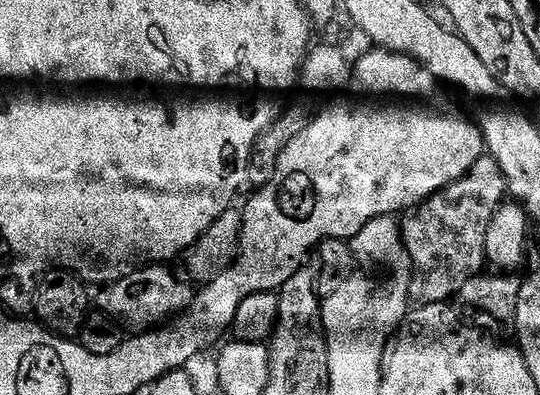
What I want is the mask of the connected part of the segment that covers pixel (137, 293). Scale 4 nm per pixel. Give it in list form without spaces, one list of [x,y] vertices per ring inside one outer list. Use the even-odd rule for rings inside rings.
[[[163,265],[145,266],[130,276],[111,283],[101,296],[103,313],[133,326],[133,331],[143,332],[167,323],[173,316],[192,305],[194,290],[191,285],[183,286]],[[189,286],[189,287],[188,287]]]

